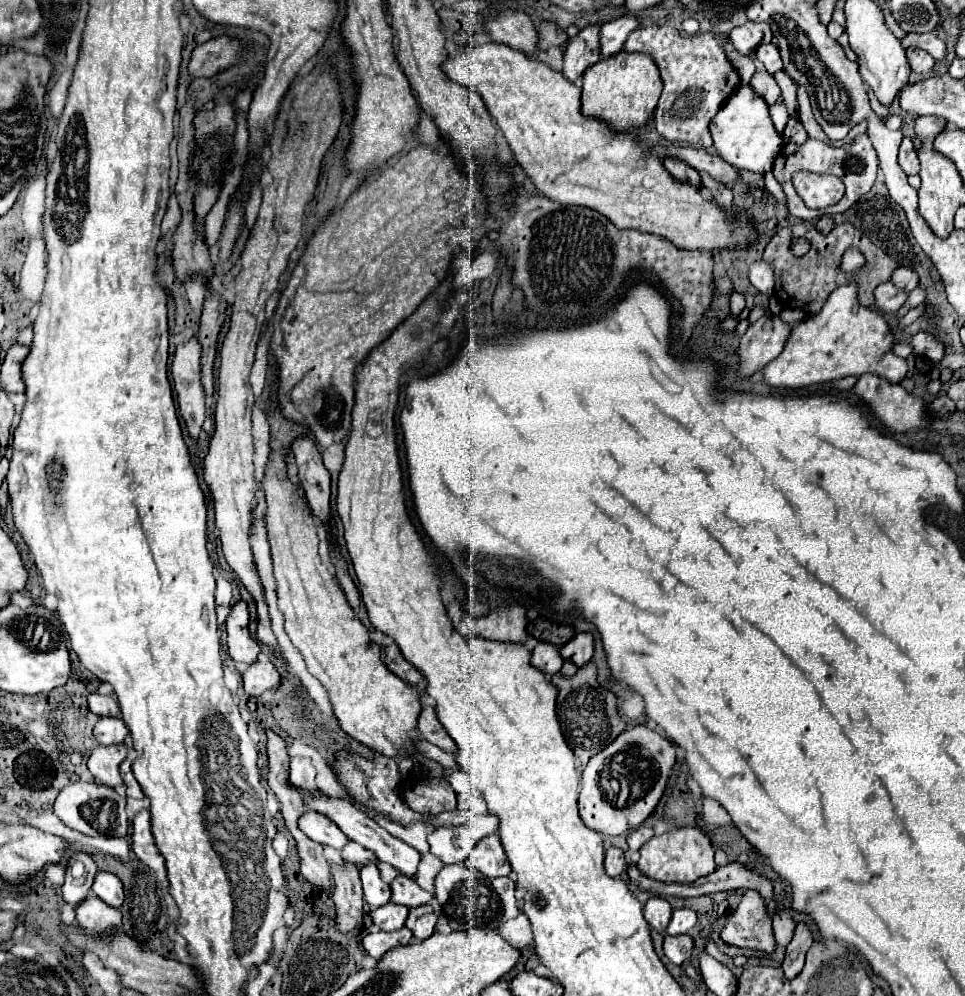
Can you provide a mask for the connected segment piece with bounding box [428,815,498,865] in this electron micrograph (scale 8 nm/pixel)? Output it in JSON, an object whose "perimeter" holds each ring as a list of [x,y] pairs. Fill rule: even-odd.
{"perimeter":[[[486,815],[486,817],[478,817],[474,819],[470,825],[458,825],[458,827],[442,827],[436,829],[430,837],[430,853],[436,855],[444,865],[452,865],[452,863],[464,863],[470,849],[486,835],[496,833],[496,817],[494,815]]]}

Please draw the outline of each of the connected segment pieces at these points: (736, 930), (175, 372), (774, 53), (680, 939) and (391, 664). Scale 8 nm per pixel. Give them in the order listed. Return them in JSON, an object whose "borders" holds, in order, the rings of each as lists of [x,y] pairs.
{"borders":[[[[746,891],[736,911],[720,931],[726,945],[774,953],[776,941],[772,935],[772,919],[766,913],[764,899],[756,891]]],[[[196,337],[176,347],[172,359],[172,381],[180,415],[190,437],[196,441],[206,419],[204,387],[200,383],[200,343]]],[[[774,43],[768,45],[758,45],[756,49],[756,59],[762,61],[762,65],[766,67],[768,73],[776,73],[782,69],[782,59],[780,59],[780,49]]],[[[666,935],[664,939],[664,953],[674,965],[682,965],[684,961],[688,961],[692,955],[692,947],[694,941],[690,935]]],[[[392,643],[390,647],[386,647],[386,657],[384,657],[384,665],[402,681],[410,683],[410,685],[418,685],[422,681],[422,675],[416,673],[416,669],[402,657],[400,649]]]]}

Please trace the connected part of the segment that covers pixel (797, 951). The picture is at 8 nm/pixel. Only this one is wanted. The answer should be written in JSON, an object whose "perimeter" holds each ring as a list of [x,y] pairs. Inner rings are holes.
{"perimeter":[[[798,925],[790,945],[786,947],[786,959],[782,963],[786,979],[794,979],[802,971],[804,957],[806,957],[806,951],[810,949],[810,945],[812,945],[810,929],[806,925]]]}

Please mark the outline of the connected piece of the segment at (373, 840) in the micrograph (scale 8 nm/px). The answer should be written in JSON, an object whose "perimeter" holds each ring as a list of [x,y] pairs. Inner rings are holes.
{"perimeter":[[[302,791],[302,795],[304,795],[304,801],[306,801],[308,807],[312,807],[314,811],[330,817],[336,825],[340,825],[340,829],[342,829],[352,841],[356,841],[356,843],[360,843],[362,847],[374,851],[376,857],[378,857],[378,861],[384,861],[384,863],[392,865],[394,869],[398,869],[402,875],[414,879],[416,869],[418,869],[418,863],[420,863],[420,857],[422,857],[414,847],[410,847],[410,845],[404,843],[402,839],[390,835],[390,833],[388,833],[386,829],[382,829],[372,817],[368,817],[364,811],[360,811],[358,807],[354,807],[354,805],[348,803],[346,799],[334,799],[334,797],[326,797],[326,795],[308,795],[308,793],[304,793],[304,791]]]}

